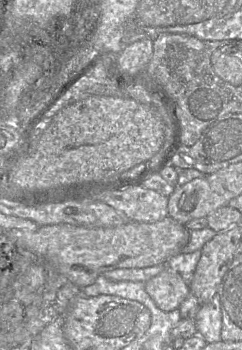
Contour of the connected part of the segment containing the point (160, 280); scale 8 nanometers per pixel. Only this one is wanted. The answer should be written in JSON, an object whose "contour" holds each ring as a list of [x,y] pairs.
{"contour":[[[169,267],[146,281],[145,290],[156,306],[165,312],[179,308],[190,294],[189,280],[184,280]]]}

